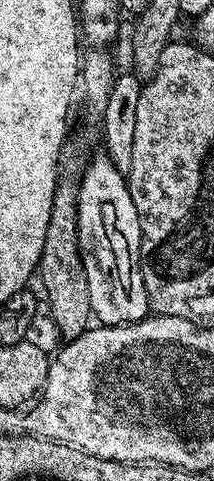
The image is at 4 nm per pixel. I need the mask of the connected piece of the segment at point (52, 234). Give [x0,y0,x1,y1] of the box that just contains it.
[39,178,91,341]

